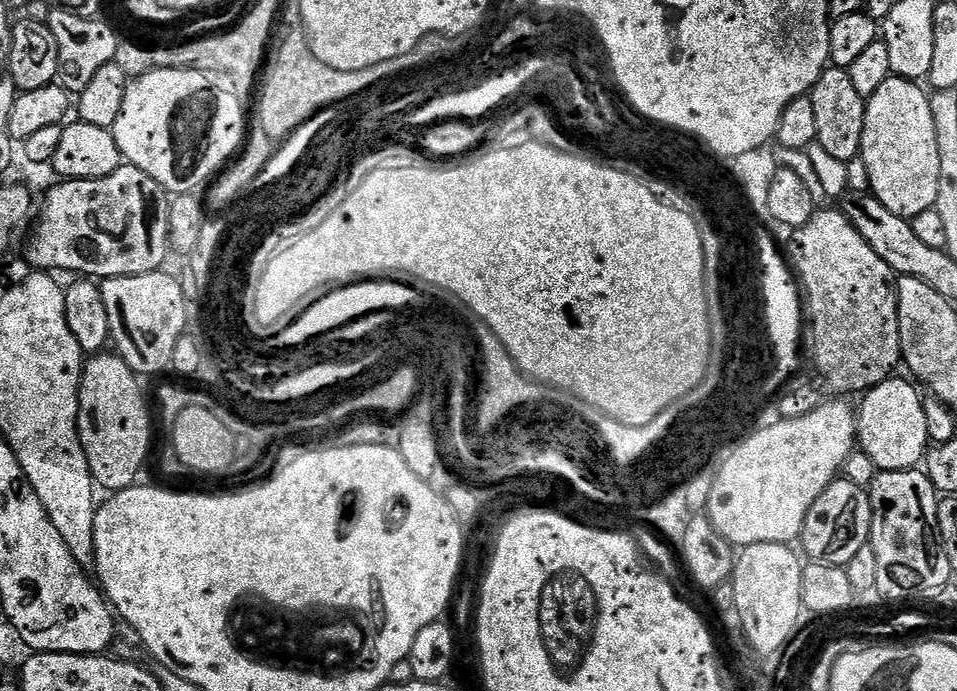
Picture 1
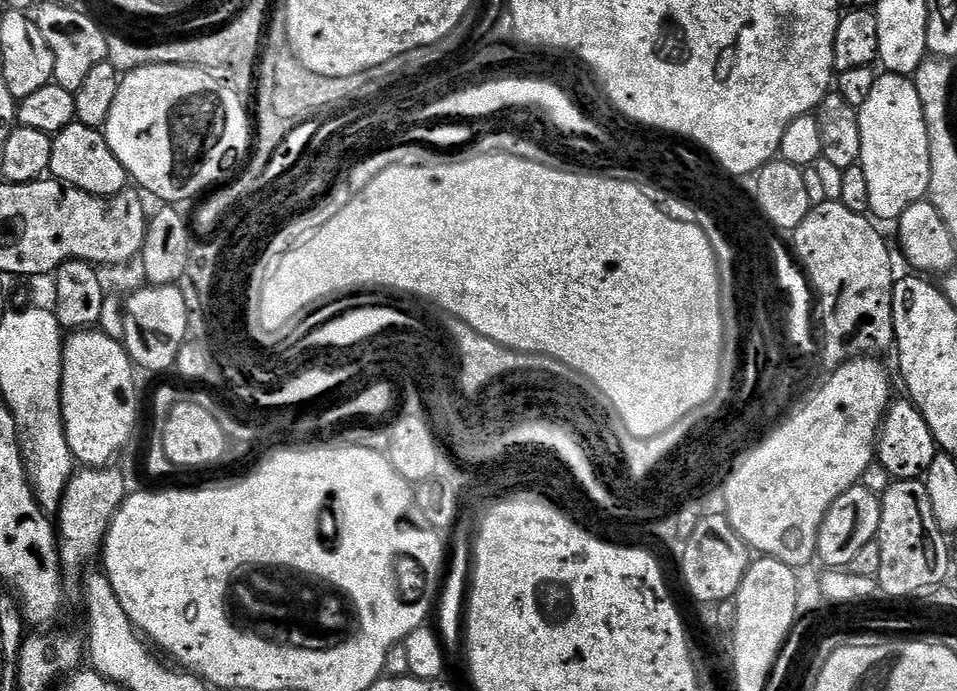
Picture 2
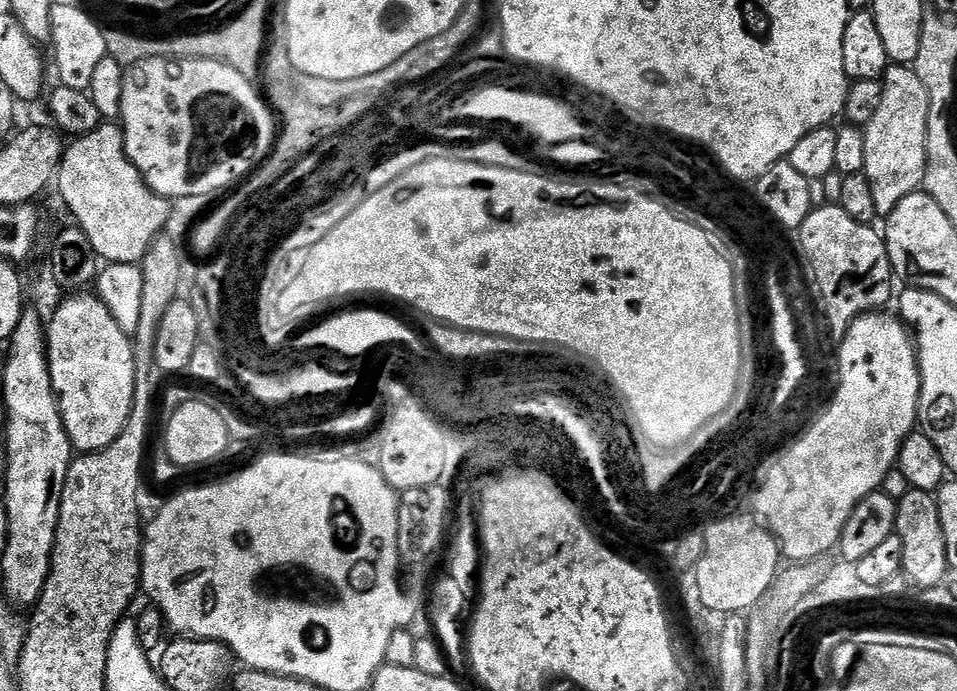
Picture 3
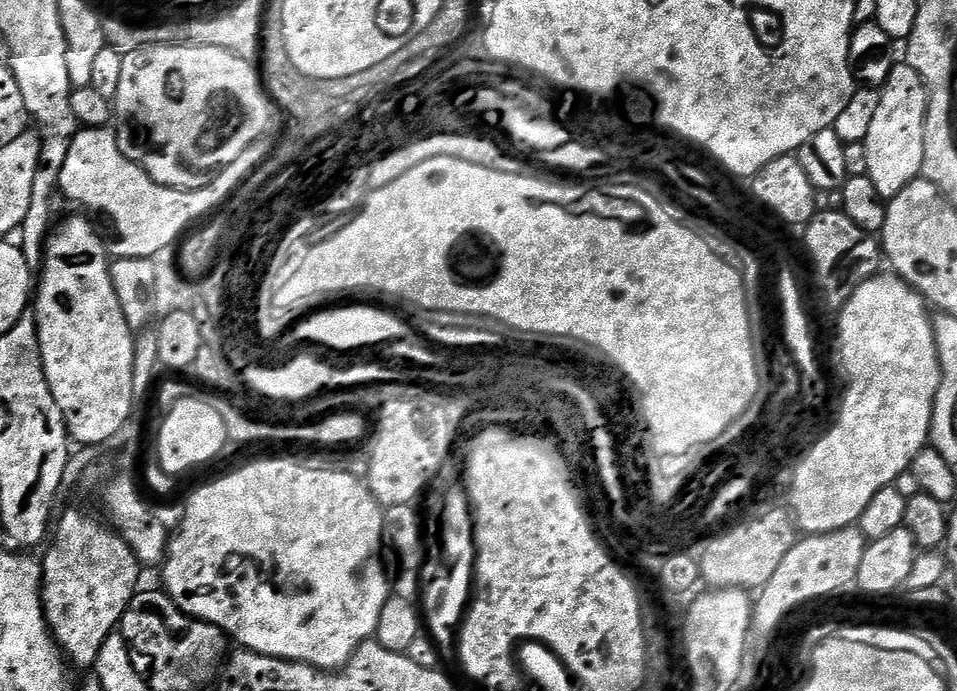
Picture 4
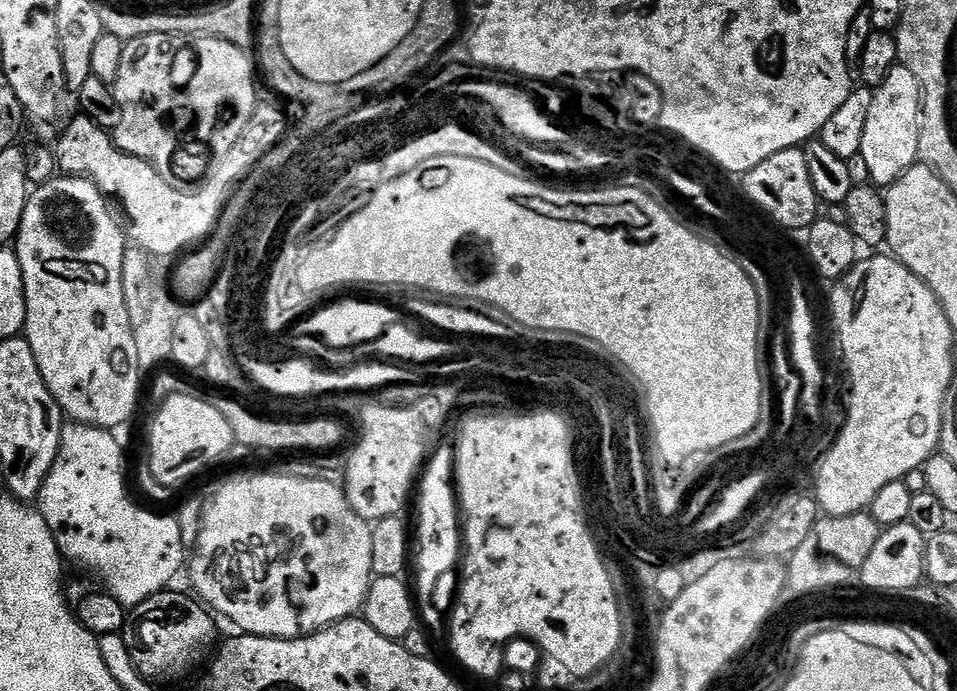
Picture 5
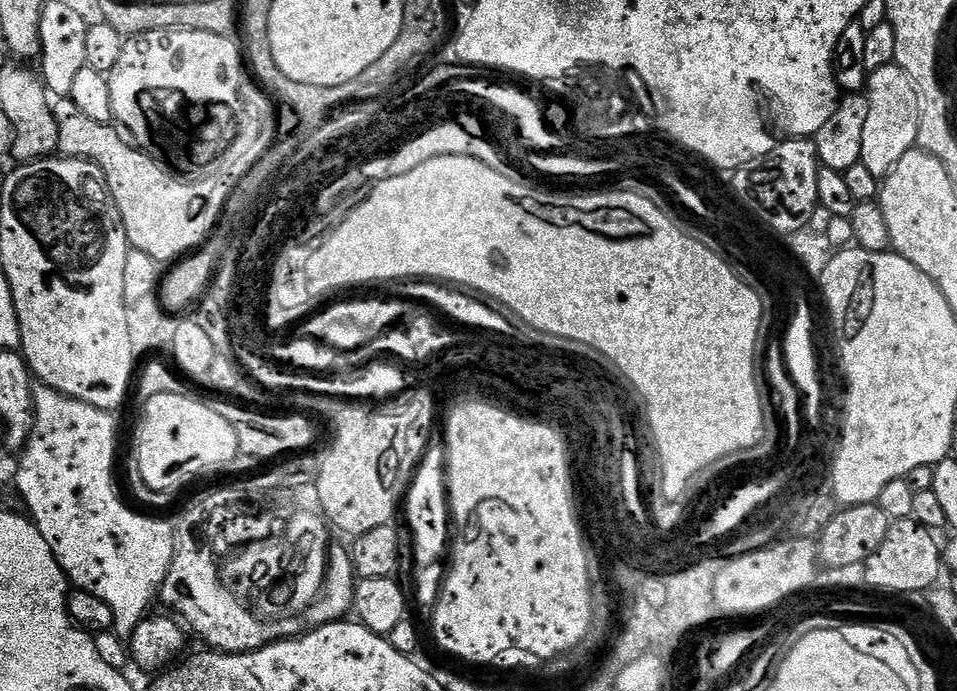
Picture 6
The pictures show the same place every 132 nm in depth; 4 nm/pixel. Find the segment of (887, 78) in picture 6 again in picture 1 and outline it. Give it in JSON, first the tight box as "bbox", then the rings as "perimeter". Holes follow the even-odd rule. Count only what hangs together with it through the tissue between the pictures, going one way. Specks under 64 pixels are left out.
{"bbox":[859,78,940,220],"perimeter":[[[889,78],[878,86],[874,95],[867,97],[866,122],[862,130],[862,146],[859,159],[866,162],[866,174],[870,174],[870,192],[890,210],[904,220],[912,220],[918,214],[936,207],[940,159],[938,158],[938,134],[934,130],[934,114],[929,93],[920,89],[919,83],[899,78]]]}

